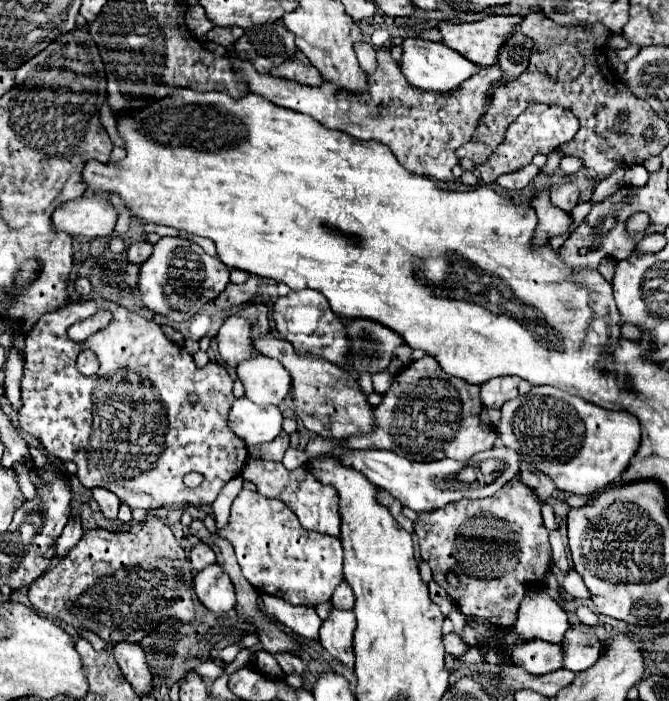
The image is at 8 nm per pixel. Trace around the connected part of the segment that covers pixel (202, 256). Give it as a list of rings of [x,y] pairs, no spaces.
[[[161,238],[153,254],[141,264],[137,290],[141,292],[143,308],[169,318],[171,322],[185,322],[193,318],[209,300],[215,300],[229,284],[229,268],[217,258],[207,256],[197,244],[183,238]]]

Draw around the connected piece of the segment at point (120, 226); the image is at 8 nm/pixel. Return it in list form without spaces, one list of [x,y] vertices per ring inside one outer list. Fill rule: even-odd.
[[[111,192],[111,194],[109,194],[109,200],[113,202],[113,206],[117,208],[118,212],[117,228],[115,228],[115,234],[117,234],[117,236],[123,236],[123,234],[125,234],[129,229],[131,213],[129,210],[127,210],[125,202],[119,198],[119,194]]]

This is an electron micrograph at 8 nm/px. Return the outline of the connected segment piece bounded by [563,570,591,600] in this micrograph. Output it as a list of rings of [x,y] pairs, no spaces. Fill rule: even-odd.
[[[569,570],[569,574],[565,576],[563,586],[565,586],[565,590],[567,590],[571,596],[575,596],[575,598],[579,598],[579,600],[587,600],[587,598],[591,598],[587,586],[583,584],[581,576],[577,576],[575,570]]]

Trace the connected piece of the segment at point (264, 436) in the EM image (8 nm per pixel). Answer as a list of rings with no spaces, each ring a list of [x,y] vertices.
[[[249,398],[235,400],[229,414],[231,430],[247,446],[271,442],[281,432],[281,424],[283,414],[277,406],[259,406],[253,404]]]

